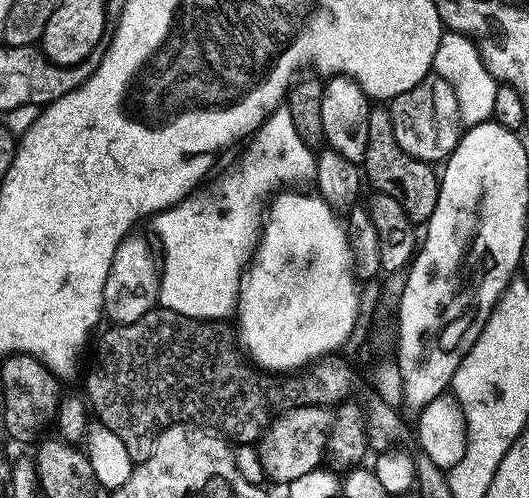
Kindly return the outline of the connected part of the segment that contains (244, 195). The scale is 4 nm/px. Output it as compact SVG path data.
M288 105L278 106L251 135L247 145L249 147L242 152L241 159L222 178L202 185L181 202L152 215L151 223L161 240L160 253L165 253L165 260L163 256L160 263L160 290L157 298L160 309L202 320L225 320L228 314L230 317L237 304L243 275L262 235L267 203L282 188L297 188L300 182L309 184L314 181L317 159L314 151L303 144L303 140L299 140L299 132L295 132L295 123L291 121Z

